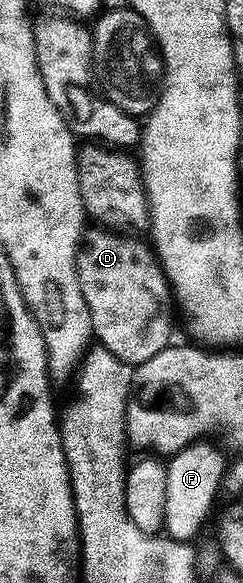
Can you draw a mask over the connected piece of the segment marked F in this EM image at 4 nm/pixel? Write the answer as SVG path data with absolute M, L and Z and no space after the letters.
M198 439L186 445L181 451L170 454L166 462L165 479L165 523L166 536L172 541L194 542L193 539L203 529L215 496L220 496L223 483L224 450L218 444L210 445L210 440Z

